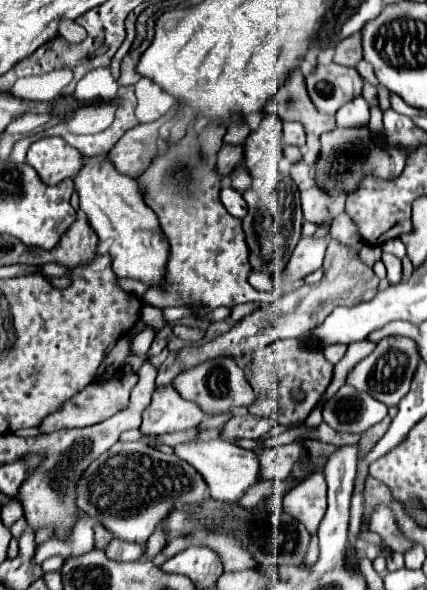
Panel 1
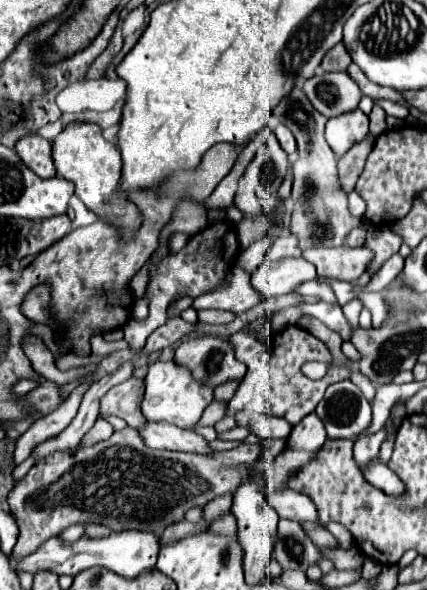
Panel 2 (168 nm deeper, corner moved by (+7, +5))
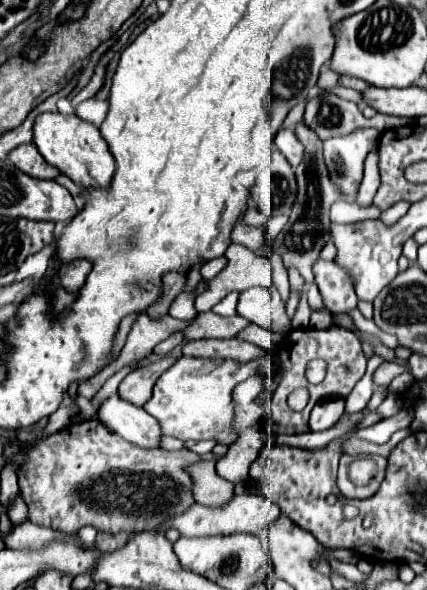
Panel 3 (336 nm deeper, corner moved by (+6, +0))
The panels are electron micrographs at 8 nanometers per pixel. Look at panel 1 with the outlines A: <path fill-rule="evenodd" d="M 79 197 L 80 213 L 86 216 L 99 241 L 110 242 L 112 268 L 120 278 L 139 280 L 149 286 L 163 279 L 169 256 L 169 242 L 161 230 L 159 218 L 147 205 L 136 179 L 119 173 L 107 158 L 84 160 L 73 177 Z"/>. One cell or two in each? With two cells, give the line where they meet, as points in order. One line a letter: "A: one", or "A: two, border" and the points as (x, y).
A: one

